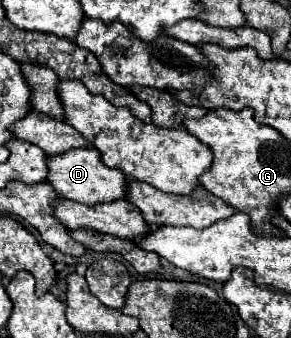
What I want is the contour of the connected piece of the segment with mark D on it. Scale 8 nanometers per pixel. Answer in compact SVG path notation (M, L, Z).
M75 148L75 150L69 150L65 154L49 156L47 166L51 168L51 178L47 178L47 182L63 198L69 198L69 200L75 200L75 202L81 202L87 206L127 198L129 182L127 182L125 174L119 168L105 166L101 156L99 156L99 150L95 150L95 148Z

